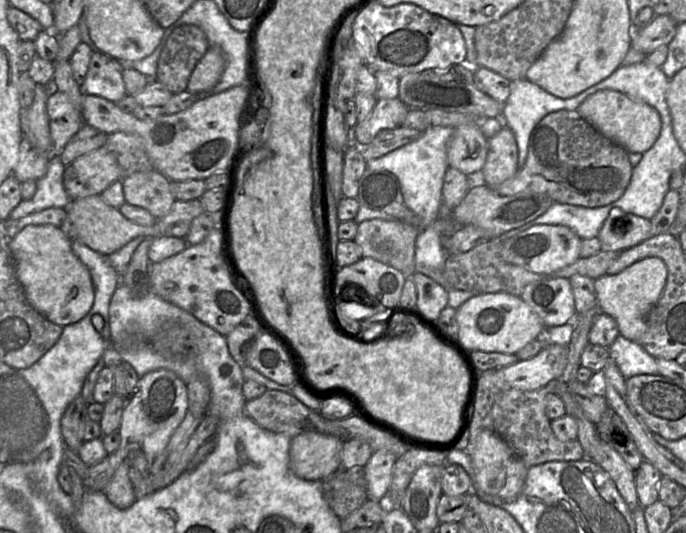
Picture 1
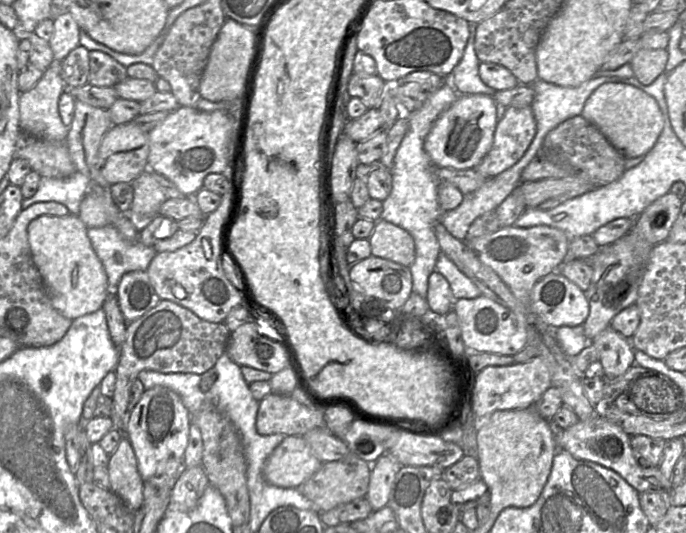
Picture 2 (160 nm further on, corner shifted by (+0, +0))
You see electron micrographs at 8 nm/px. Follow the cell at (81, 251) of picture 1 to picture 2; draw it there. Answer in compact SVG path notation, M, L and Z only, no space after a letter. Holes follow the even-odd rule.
M113 225L88 228L87 234L107 275L108 293L116 293L125 273L147 271L156 255L153 247L142 244L138 239L127 240Z

